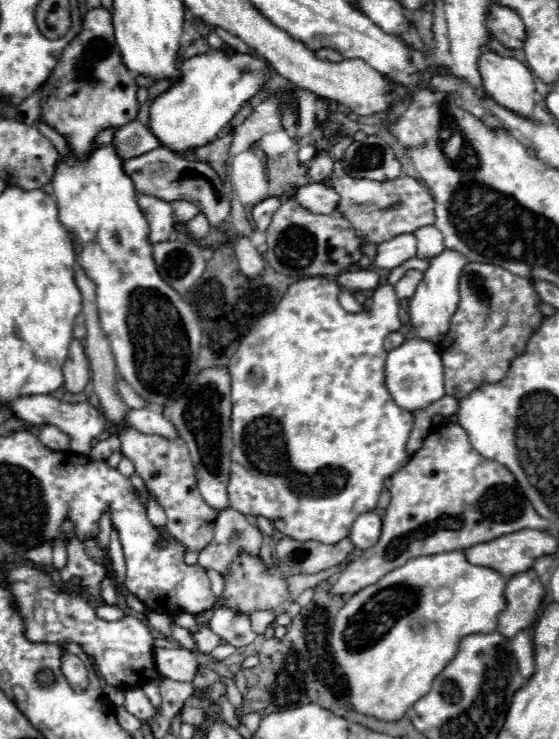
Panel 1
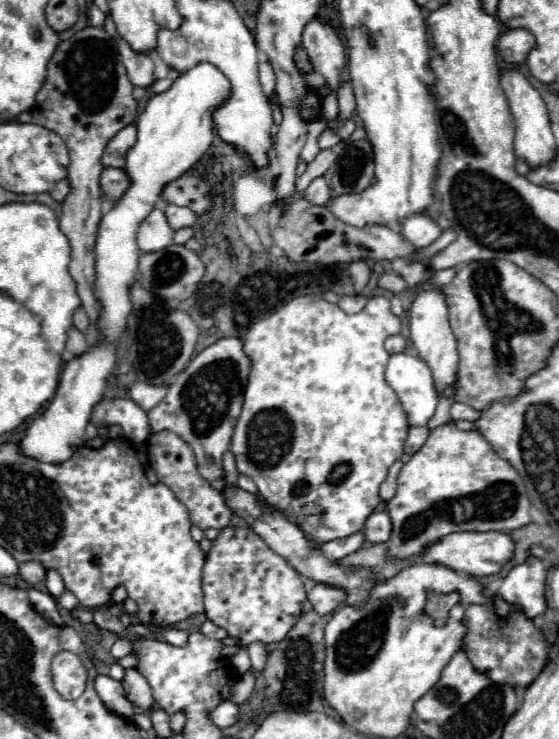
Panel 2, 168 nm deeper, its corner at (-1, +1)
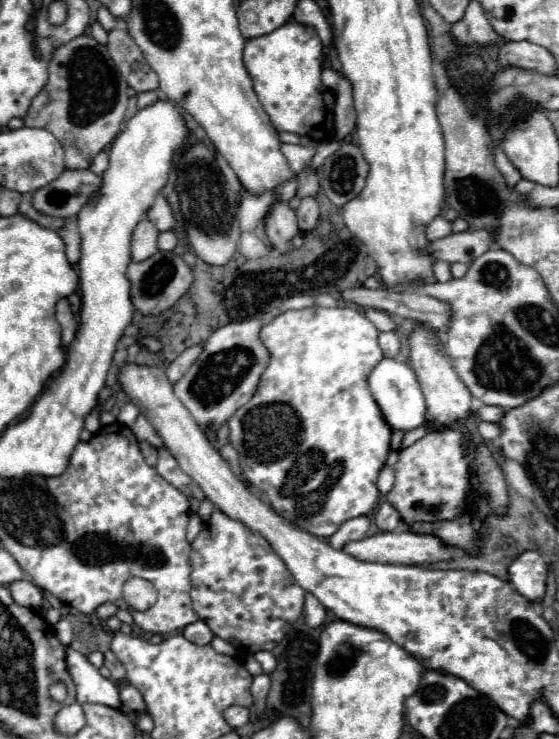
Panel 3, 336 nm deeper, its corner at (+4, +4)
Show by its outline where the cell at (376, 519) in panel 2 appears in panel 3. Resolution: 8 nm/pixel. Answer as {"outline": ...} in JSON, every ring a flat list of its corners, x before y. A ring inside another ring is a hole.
{"outline":[[382,502,382,504,378,506,376,514,374,514,374,522,378,524,380,530,392,532,392,530,396,530,398,524,400,524,400,514,398,514,398,510,396,510,392,504]]}

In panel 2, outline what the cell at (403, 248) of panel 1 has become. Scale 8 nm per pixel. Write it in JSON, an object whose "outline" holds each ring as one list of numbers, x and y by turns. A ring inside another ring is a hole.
{"outline":[[411,215,403,221,401,235,413,245,413,247,427,247,433,243,439,235,441,229,429,215]]}

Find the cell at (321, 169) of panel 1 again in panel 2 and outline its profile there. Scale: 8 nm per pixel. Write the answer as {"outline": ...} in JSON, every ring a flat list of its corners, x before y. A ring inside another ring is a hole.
{"outline":[[317,177,303,193,305,199,309,199,311,203,317,203,317,205,325,205,329,199,331,199,331,189,329,189,329,183,325,177]]}

